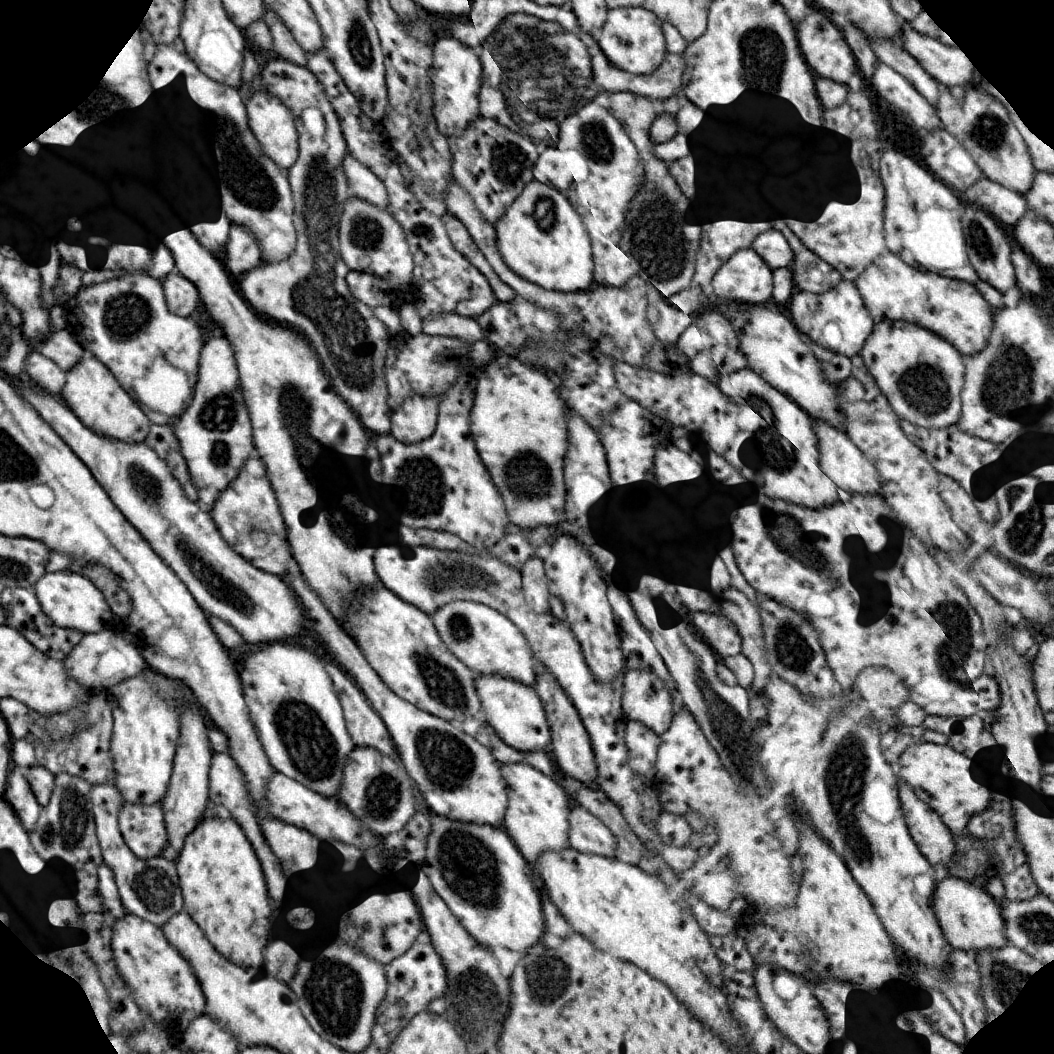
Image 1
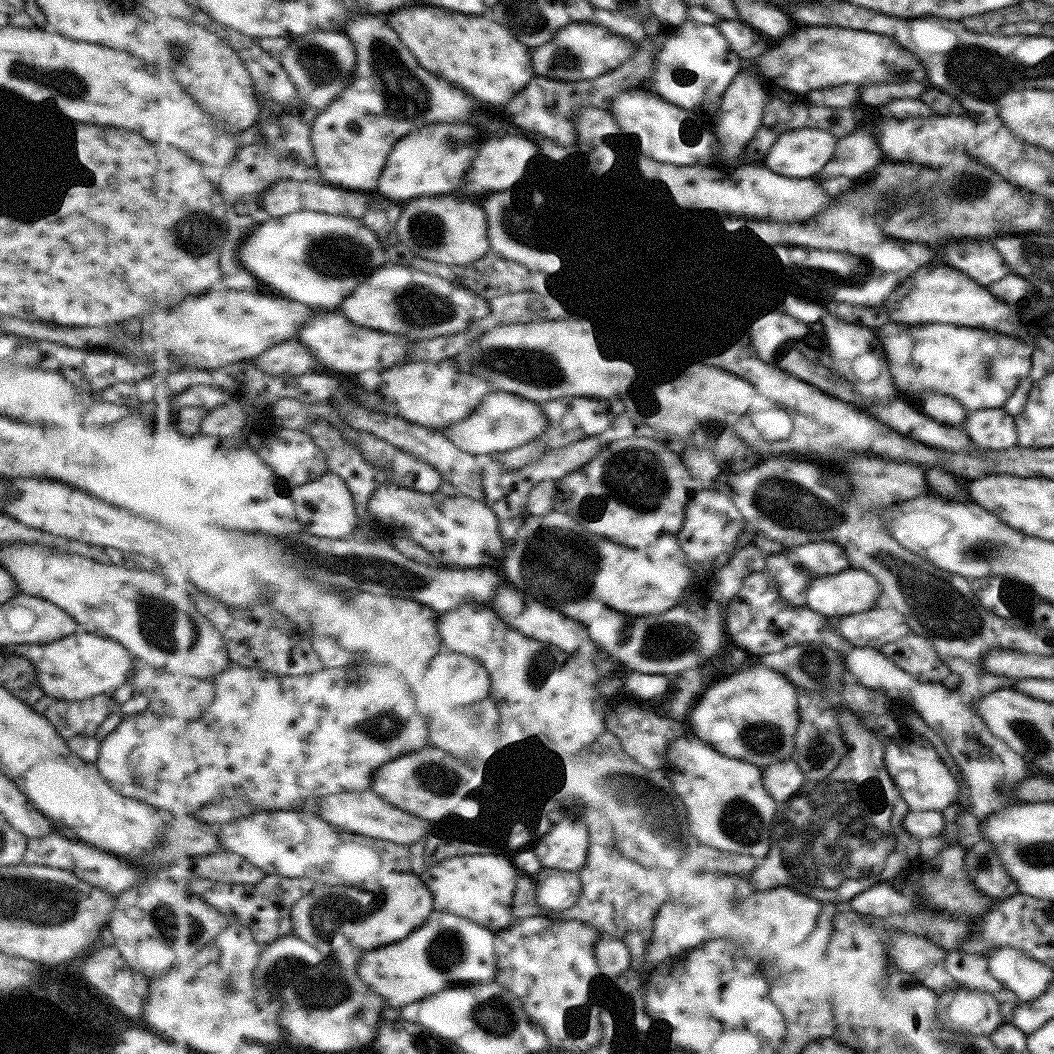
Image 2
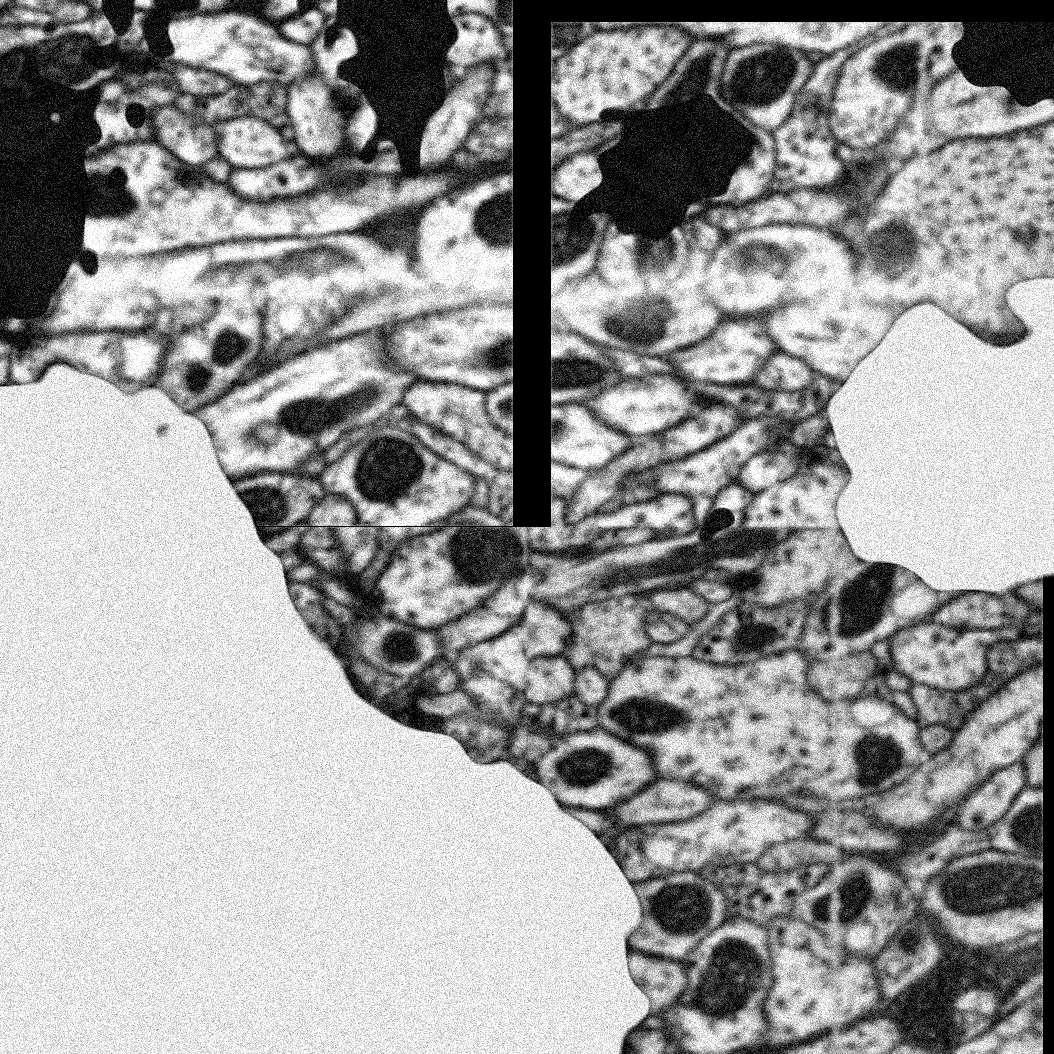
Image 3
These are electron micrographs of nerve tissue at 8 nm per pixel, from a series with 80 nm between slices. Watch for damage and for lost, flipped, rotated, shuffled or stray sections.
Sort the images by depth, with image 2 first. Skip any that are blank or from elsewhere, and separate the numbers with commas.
2, 3, 1

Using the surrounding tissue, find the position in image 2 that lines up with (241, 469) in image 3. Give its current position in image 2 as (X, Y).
(796, 459)

